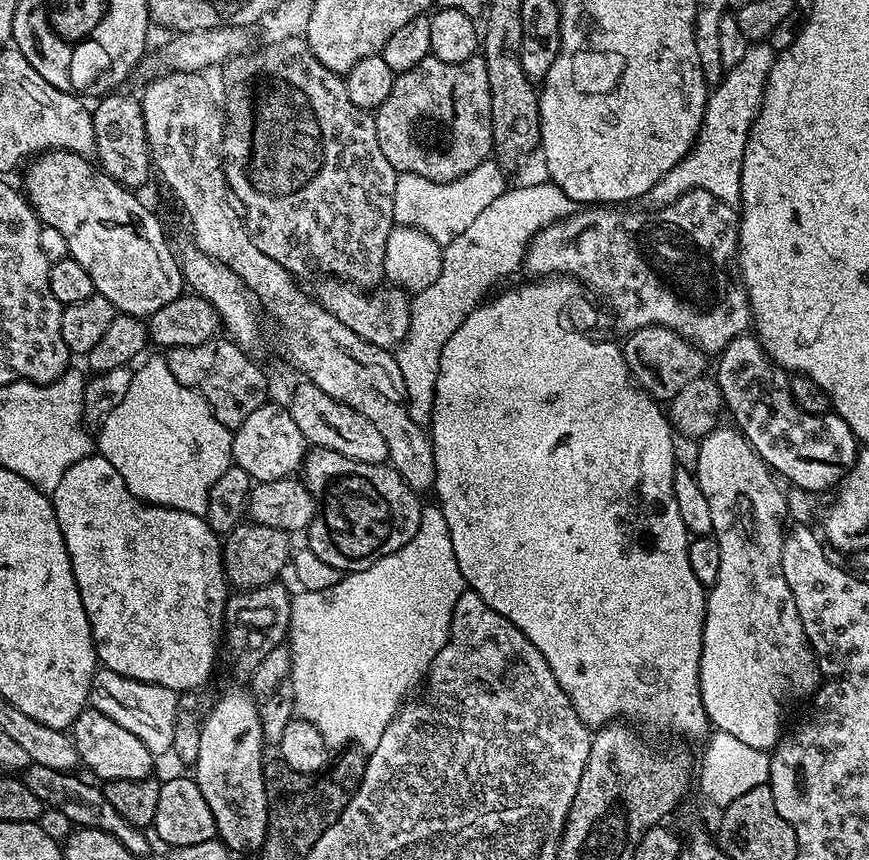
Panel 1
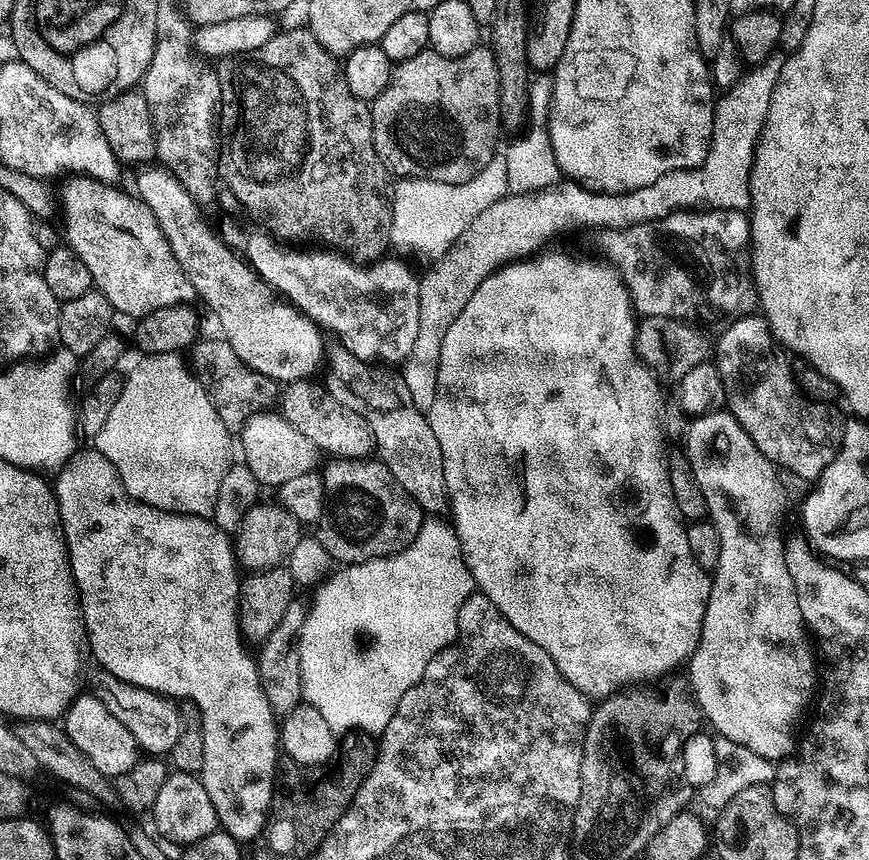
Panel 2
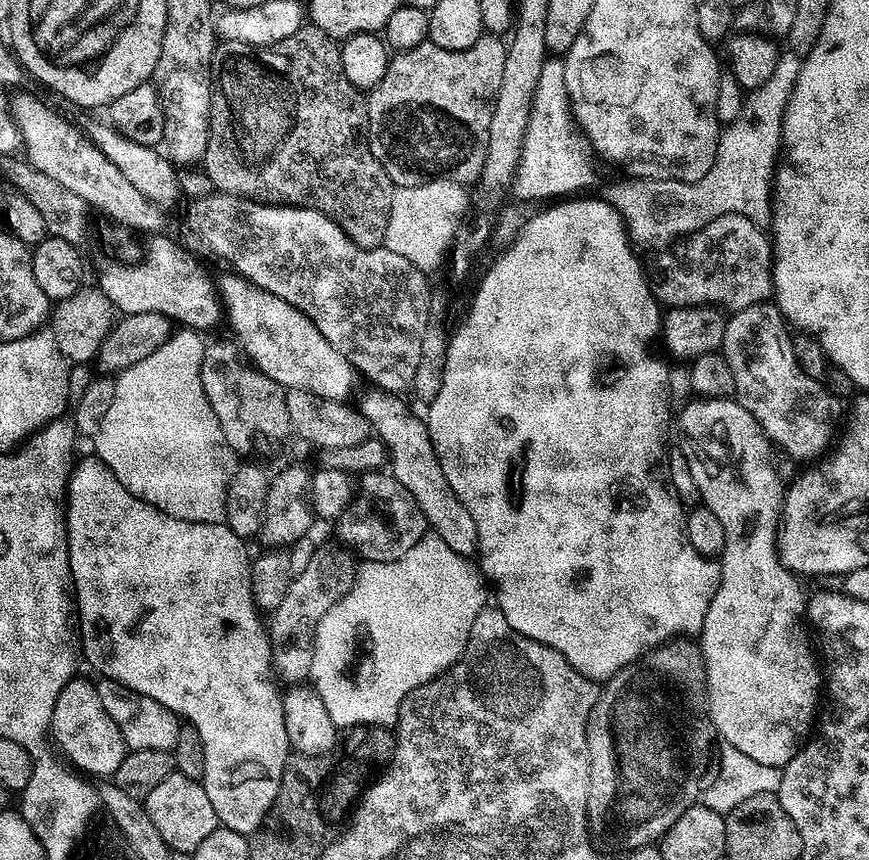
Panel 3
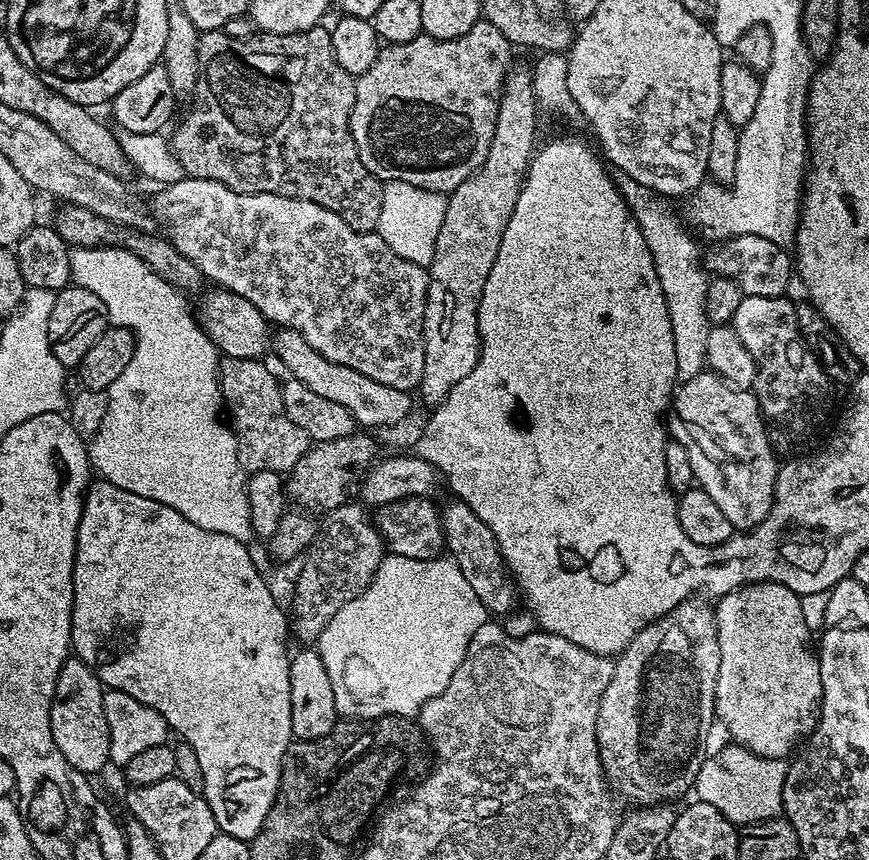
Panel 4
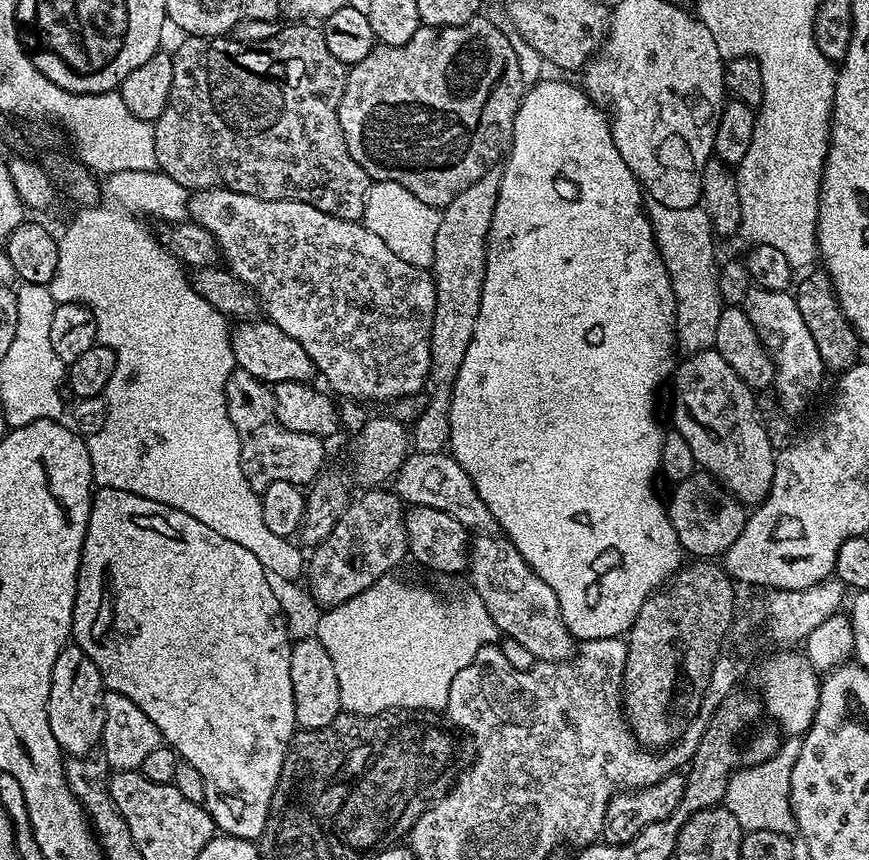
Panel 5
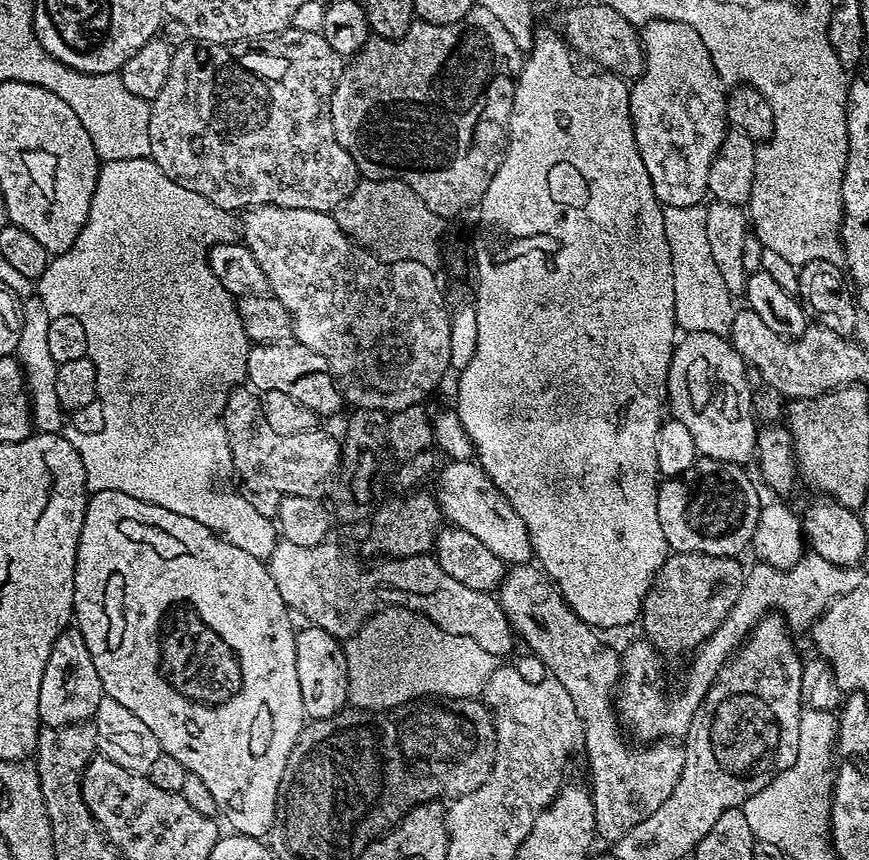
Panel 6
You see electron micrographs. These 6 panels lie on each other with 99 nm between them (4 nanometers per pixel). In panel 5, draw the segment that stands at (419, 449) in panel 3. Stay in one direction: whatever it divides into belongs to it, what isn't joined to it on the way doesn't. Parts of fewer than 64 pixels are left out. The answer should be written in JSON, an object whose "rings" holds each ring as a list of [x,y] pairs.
{"rings":[[[476,534],[468,546],[466,576],[472,579],[471,591],[486,606],[494,626],[505,637],[521,644],[537,661],[570,660],[574,655],[574,637],[562,622],[558,598],[538,574],[518,554],[513,544],[495,540],[492,534]]]}

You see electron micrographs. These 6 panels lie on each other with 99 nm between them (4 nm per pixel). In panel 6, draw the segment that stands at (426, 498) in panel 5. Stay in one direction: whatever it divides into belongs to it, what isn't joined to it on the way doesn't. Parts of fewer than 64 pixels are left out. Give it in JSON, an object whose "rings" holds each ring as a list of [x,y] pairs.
{"rings":[[[449,459],[444,468],[441,467],[435,473],[436,489],[434,495],[443,519],[449,525],[467,530],[469,534],[474,534],[478,542],[498,554],[498,558],[504,560],[505,565],[526,564],[533,559],[532,543],[530,534],[526,530],[526,522],[518,518],[518,510],[510,506],[510,502],[494,486],[494,482],[483,470],[479,463],[471,459],[466,461],[456,461]]]}

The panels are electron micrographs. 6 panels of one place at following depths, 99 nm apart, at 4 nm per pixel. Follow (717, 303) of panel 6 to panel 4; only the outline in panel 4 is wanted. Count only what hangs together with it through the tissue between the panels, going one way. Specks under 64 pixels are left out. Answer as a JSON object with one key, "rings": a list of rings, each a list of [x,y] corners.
{"rings":[[[616,172],[613,180],[642,230],[642,236],[646,239],[650,256],[654,261],[659,285],[662,286],[663,297],[666,298],[670,326],[674,335],[677,381],[679,383],[690,381],[705,369],[706,339],[710,330],[710,321],[705,310],[710,280],[702,265],[702,248],[699,248],[694,240],[695,235],[682,220],[680,222],[673,210],[668,208],[669,203],[663,197],[640,182],[634,181],[634,178],[625,172]]]}

